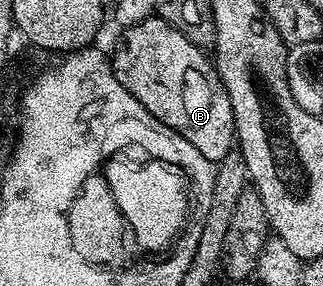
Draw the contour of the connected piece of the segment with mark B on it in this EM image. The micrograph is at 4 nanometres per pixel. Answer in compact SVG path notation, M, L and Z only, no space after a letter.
M153 16L134 24L123 31L116 51L111 51L112 71L116 78L166 128L174 128L206 160L218 164L231 152L236 142L236 121L230 96L220 83L216 73L201 47L195 46L178 28L174 28L165 18Z

